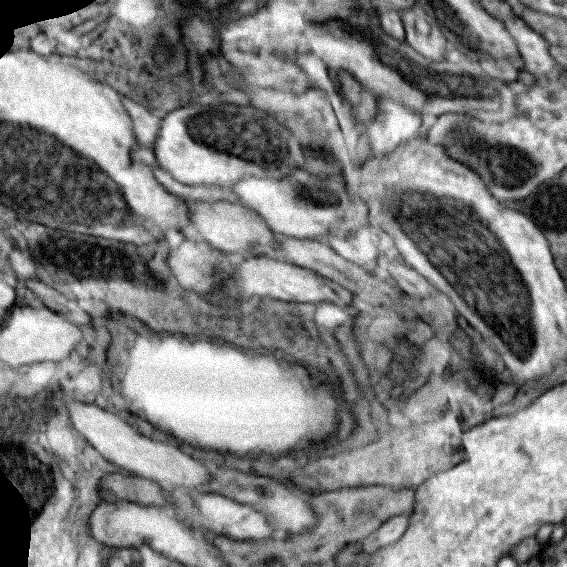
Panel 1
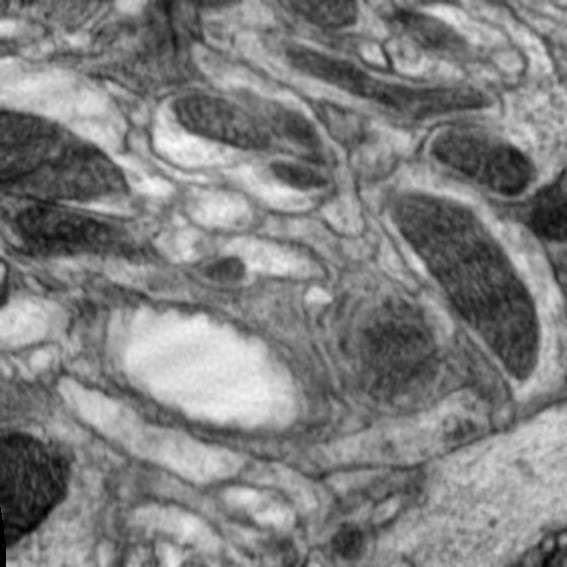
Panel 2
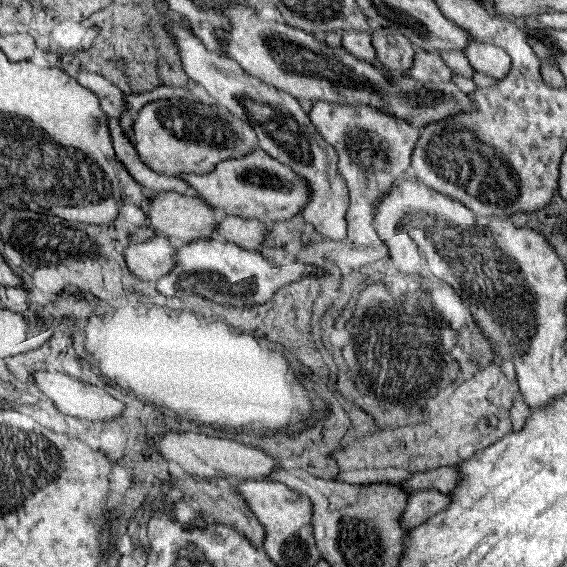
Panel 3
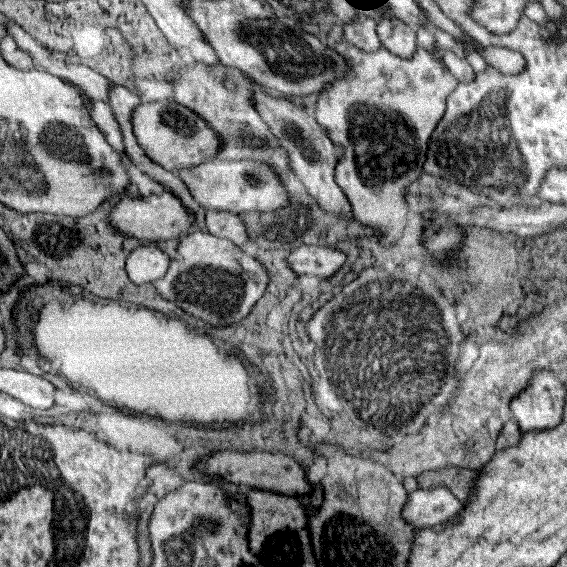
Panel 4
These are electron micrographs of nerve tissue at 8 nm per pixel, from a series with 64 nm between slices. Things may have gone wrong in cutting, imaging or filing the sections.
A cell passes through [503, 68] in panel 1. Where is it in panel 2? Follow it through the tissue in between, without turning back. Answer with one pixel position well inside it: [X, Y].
[483, 72]

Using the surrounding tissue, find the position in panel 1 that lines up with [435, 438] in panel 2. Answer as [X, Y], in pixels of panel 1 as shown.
[440, 453]

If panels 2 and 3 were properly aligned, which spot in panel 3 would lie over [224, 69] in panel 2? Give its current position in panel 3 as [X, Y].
[225, 75]

